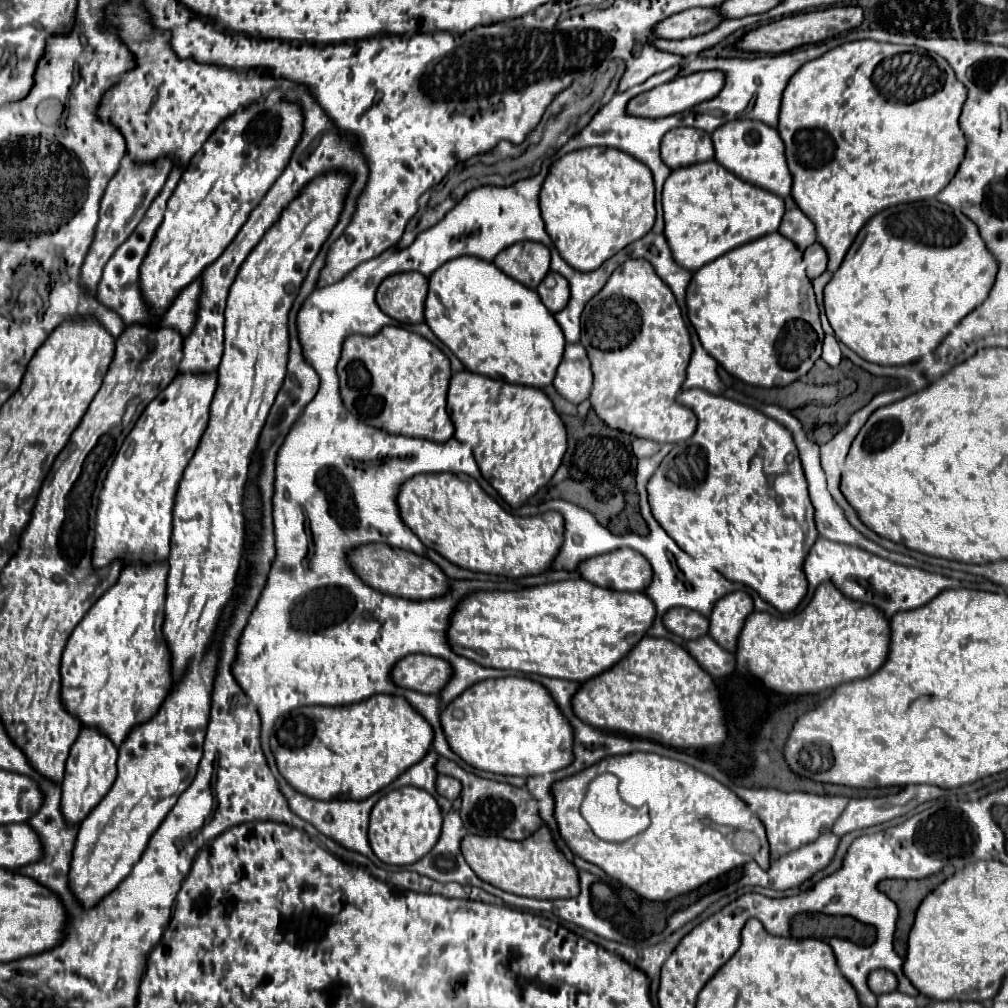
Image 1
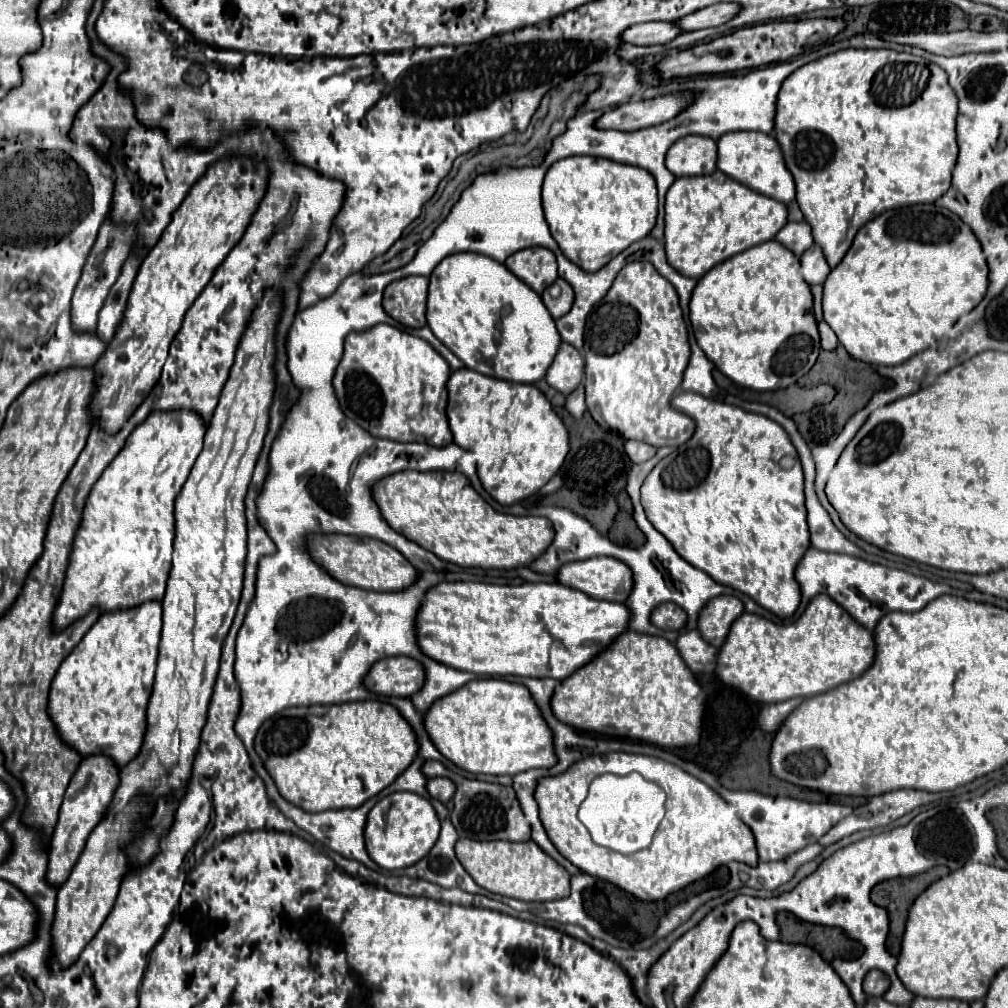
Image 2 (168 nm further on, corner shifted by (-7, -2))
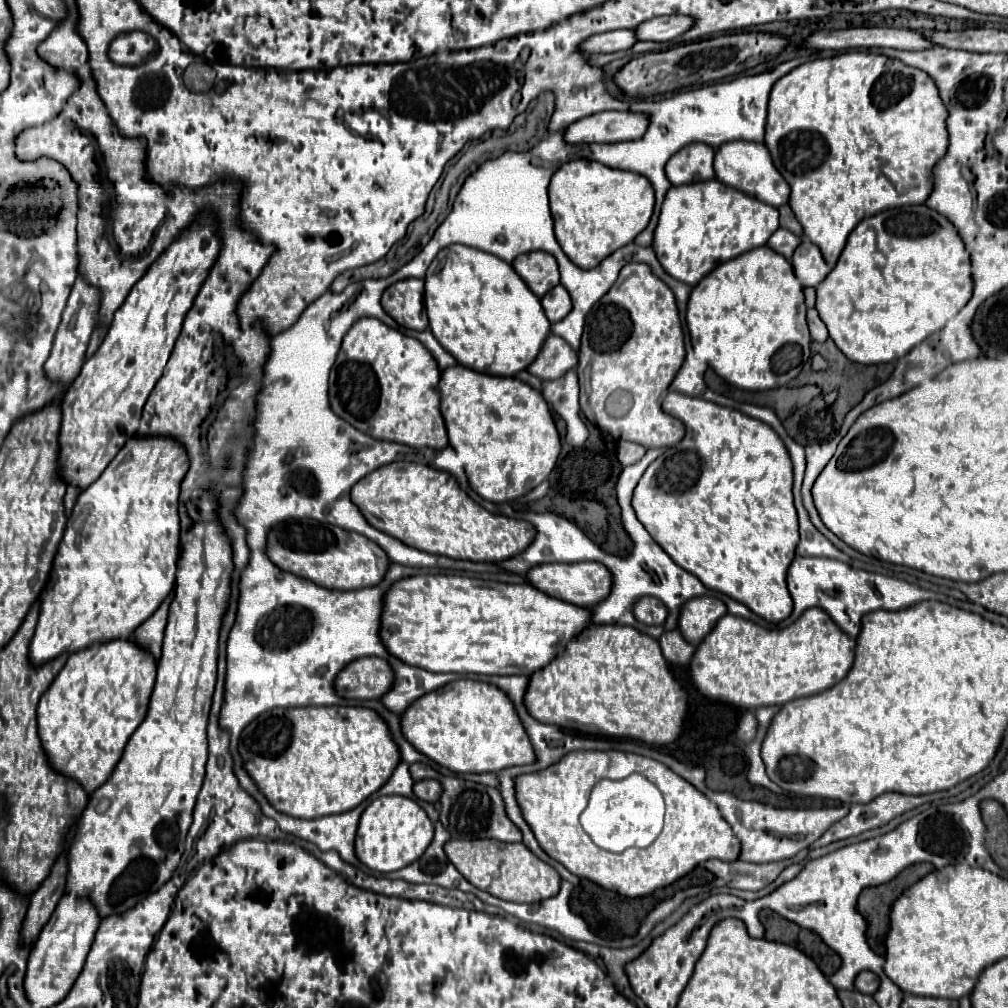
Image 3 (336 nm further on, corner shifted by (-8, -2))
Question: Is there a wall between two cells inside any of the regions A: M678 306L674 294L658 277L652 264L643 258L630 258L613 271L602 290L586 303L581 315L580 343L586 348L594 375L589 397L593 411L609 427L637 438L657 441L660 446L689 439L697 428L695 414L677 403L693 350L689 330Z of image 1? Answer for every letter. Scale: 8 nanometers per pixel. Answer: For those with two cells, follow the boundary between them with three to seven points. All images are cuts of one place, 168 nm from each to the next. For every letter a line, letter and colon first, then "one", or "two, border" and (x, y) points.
A: one

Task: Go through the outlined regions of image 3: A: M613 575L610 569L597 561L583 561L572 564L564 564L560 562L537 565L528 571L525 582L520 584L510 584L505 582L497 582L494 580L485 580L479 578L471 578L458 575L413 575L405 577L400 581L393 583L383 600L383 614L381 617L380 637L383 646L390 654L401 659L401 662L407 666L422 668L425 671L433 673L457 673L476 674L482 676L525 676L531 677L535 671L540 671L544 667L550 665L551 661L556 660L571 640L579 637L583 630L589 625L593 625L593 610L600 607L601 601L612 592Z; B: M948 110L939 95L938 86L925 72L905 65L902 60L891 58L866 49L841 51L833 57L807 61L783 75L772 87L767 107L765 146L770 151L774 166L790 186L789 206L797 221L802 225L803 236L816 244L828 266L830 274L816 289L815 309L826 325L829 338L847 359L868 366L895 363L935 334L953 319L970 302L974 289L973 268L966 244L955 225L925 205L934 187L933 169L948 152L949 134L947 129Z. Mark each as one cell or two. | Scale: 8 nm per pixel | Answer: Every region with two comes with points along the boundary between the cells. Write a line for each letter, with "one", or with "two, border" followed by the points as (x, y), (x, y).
A: two, border (526, 581), (563, 600), (593, 609)
B: two, border (924, 204), (895, 206), (866, 216), (849, 233), (834, 266), (831, 268)

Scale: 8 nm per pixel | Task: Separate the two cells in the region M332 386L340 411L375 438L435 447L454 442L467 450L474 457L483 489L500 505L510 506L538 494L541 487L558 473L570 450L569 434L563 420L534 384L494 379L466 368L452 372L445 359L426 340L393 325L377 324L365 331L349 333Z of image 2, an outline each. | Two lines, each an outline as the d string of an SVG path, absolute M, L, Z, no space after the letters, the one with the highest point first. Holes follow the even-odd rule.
M377 324L365 331L353 331L345 337L343 356L335 369L332 386L340 411L371 436L400 443L416 442L445 447L453 442L446 415L446 383L451 373L449 364L426 340L393 325Z
M462 368L451 373L446 390L453 442L474 457L479 481L497 503L510 506L528 500L558 473L570 450L569 434L534 384L494 379Z

